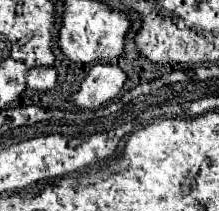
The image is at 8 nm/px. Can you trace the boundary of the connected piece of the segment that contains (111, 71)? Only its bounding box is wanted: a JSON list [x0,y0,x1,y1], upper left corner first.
[69,64,127,108]

